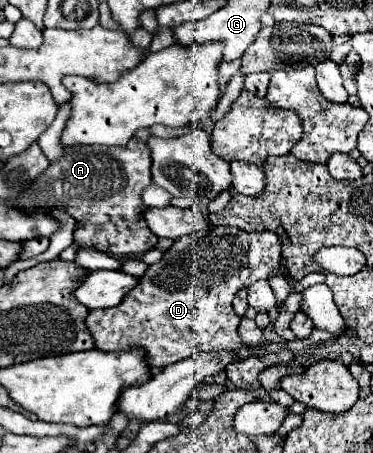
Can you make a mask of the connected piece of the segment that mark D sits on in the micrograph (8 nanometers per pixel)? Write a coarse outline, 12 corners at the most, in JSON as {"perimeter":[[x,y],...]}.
{"perimeter":[[275,232],[179,238],[91,310],[105,352],[149,366],[241,350],[233,298],[283,274]]}

